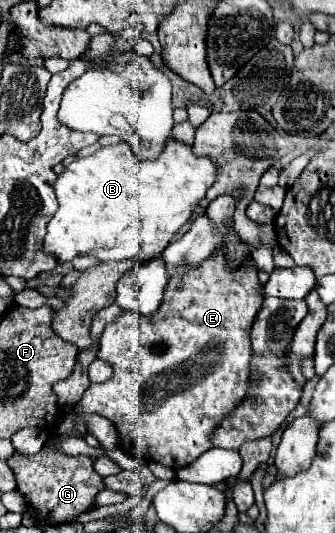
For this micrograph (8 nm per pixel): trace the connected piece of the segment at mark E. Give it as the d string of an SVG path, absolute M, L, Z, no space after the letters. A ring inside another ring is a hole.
M214 250L206 262L184 278L168 282L164 302L156 314L132 316L124 312L114 324L106 326L98 340L98 358L114 366L114 376L102 384L90 384L78 408L88 414L108 418L120 436L120 448L140 462L160 462L168 468L184 468L200 454L210 450L216 426L242 404L250 372L252 322L262 306L262 286L252 260L240 264L234 272L224 266L220 250Z

